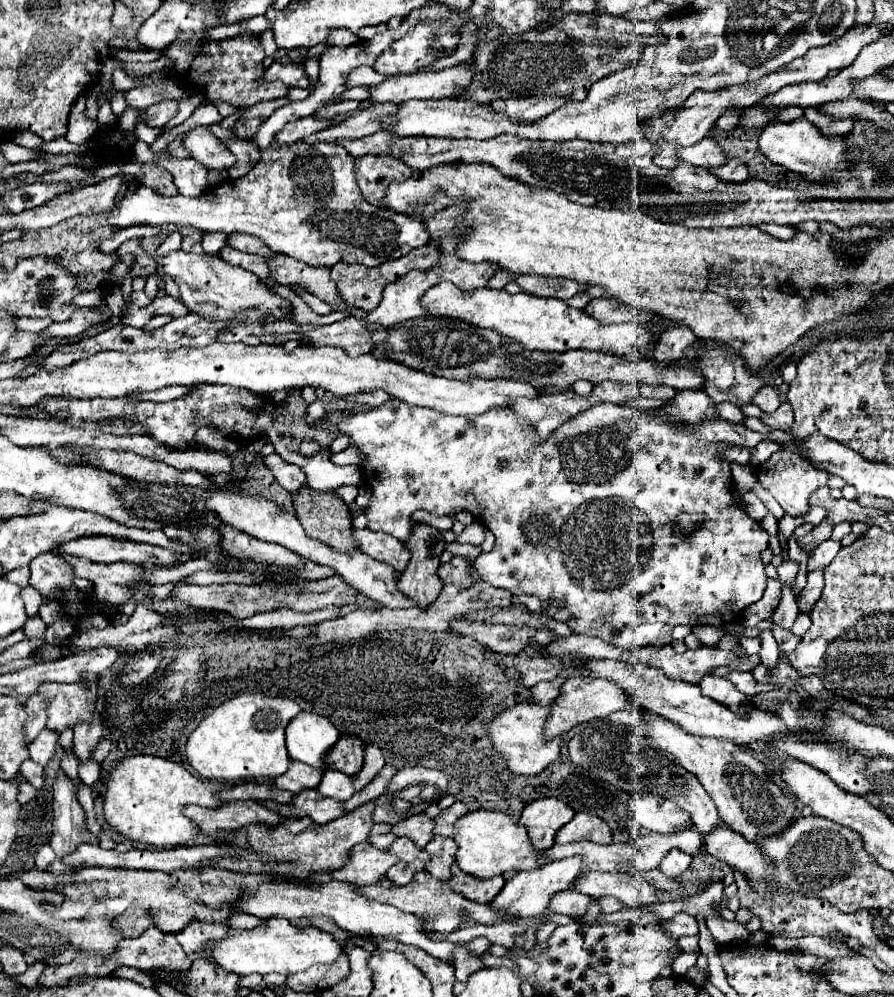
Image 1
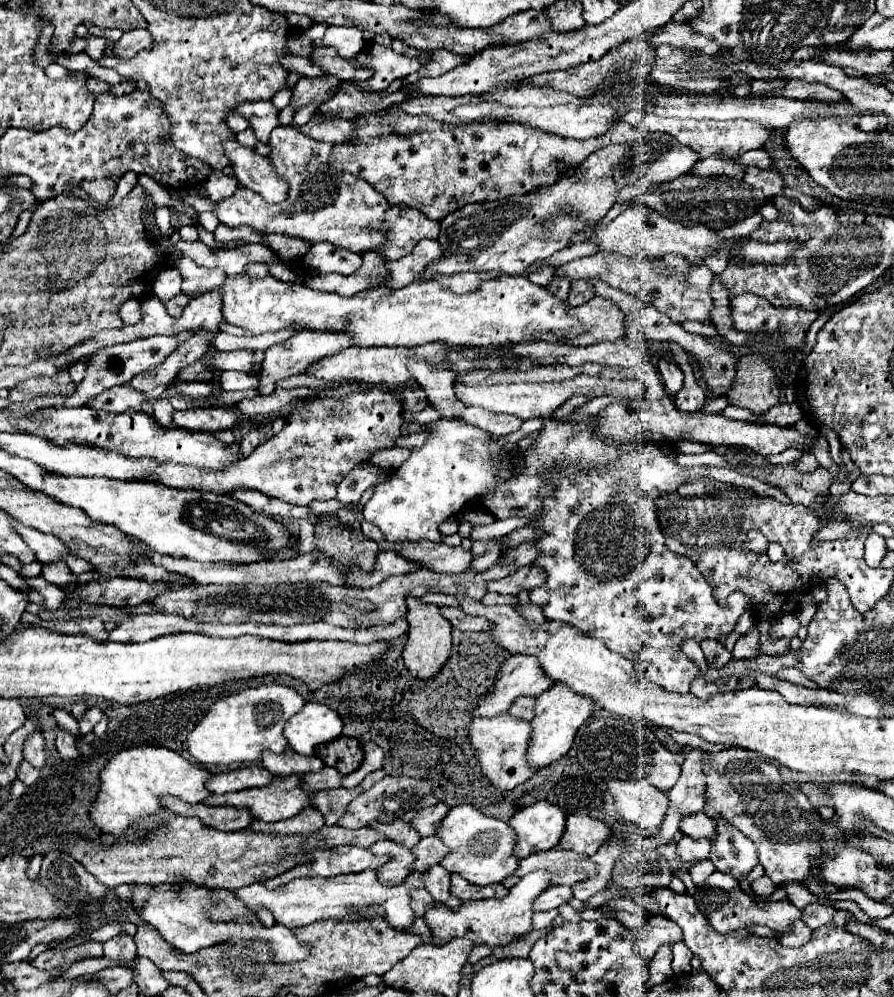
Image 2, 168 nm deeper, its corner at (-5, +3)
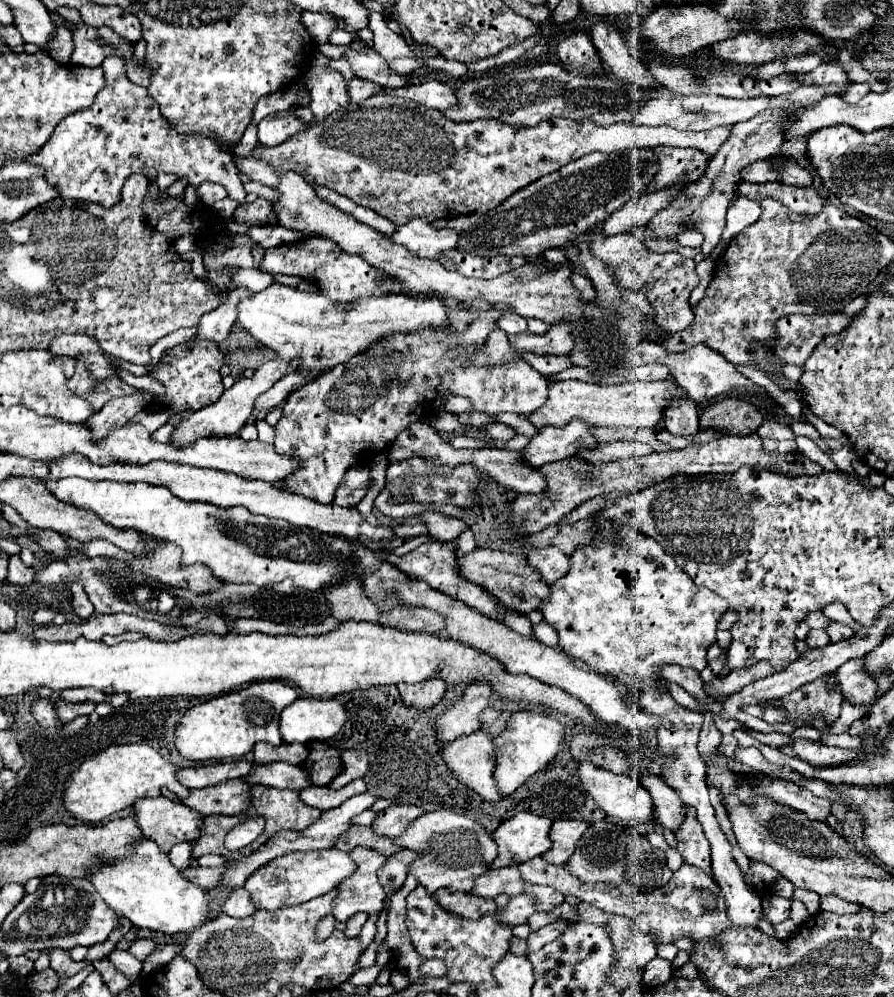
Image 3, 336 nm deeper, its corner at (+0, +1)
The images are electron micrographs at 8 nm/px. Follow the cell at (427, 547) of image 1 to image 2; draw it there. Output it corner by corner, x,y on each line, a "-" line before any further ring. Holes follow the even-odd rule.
406,597
406,607
408,607
406,619
410,623
410,629
408,629
408,641
406,641
402,657
404,657
404,663
406,663
408,671
412,675
418,675
418,677
424,679
424,677
430,677
430,675
438,673
440,667
450,657
452,625
446,623
446,619
440,615
440,605
422,603
418,597

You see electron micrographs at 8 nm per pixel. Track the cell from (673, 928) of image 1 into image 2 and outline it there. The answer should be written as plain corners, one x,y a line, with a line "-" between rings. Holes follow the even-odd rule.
652,915
648,925
634,933
636,933
638,951
644,951
644,955
646,955
648,971
650,959
660,945
666,945
666,943
674,945
674,943
682,941
682,929
672,919
668,919
664,915

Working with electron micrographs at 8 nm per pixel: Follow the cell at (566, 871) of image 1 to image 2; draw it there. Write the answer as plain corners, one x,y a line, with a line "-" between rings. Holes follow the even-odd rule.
534,871
522,877
504,899
482,899
482,901
470,901
466,903
458,913
450,911
446,905
428,907
424,919
434,935
452,939
452,937
468,937
476,945
506,945
510,943
518,933
526,933
532,929
532,915
534,915
534,901
540,897
542,891
550,887
550,871

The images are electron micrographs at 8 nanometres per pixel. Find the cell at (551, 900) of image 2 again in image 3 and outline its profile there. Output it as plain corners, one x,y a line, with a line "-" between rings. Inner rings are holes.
521,893
507,901
507,905
499,911
497,921
501,925
521,925
527,923
527,917
531,913
535,913
535,907
531,905
531,899
525,893

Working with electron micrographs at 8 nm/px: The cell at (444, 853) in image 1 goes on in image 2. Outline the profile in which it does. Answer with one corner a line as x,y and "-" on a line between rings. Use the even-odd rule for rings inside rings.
432,835
432,837
422,837
422,841
412,849
414,851
414,867
416,871
428,871
432,865
438,865
446,855
448,855
448,847
442,843
440,837

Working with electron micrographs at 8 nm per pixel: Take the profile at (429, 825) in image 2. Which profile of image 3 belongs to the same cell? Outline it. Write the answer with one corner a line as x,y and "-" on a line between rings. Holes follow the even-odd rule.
393,805
393,807
387,807
377,813
377,819
373,821
371,829
383,837
399,837
405,831
405,827
411,821
415,821
419,815
423,815
423,811
419,807

